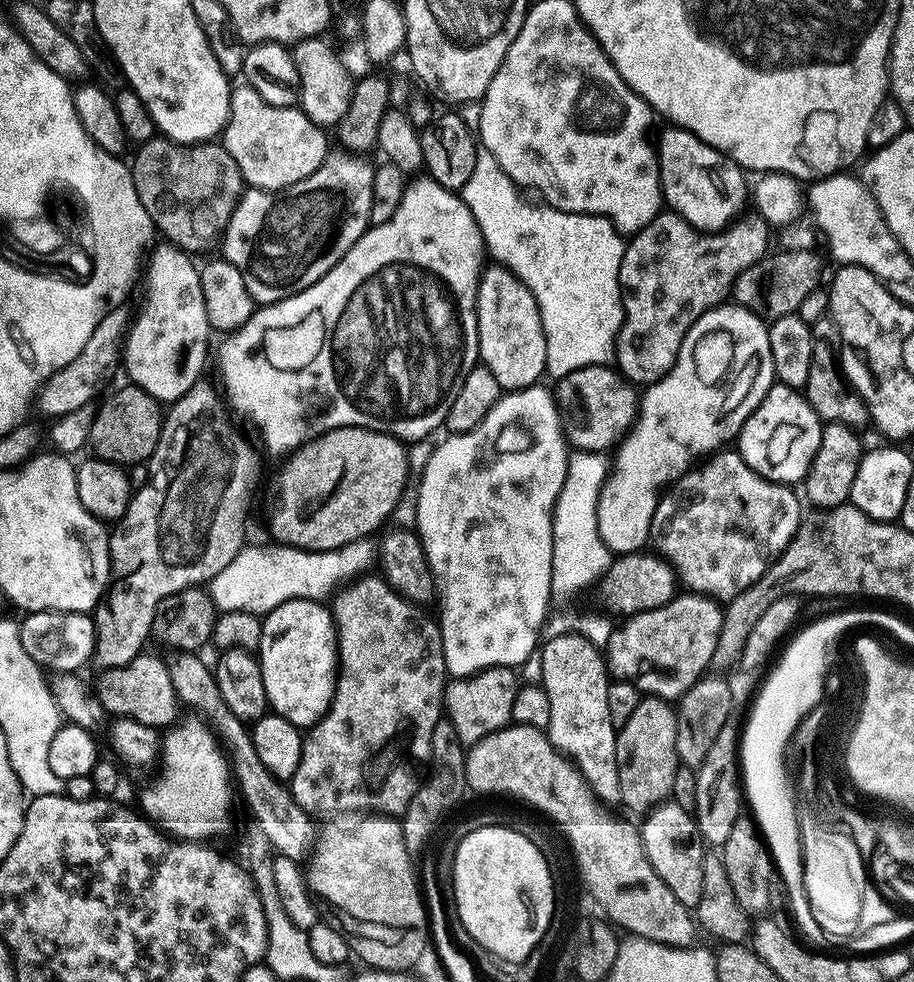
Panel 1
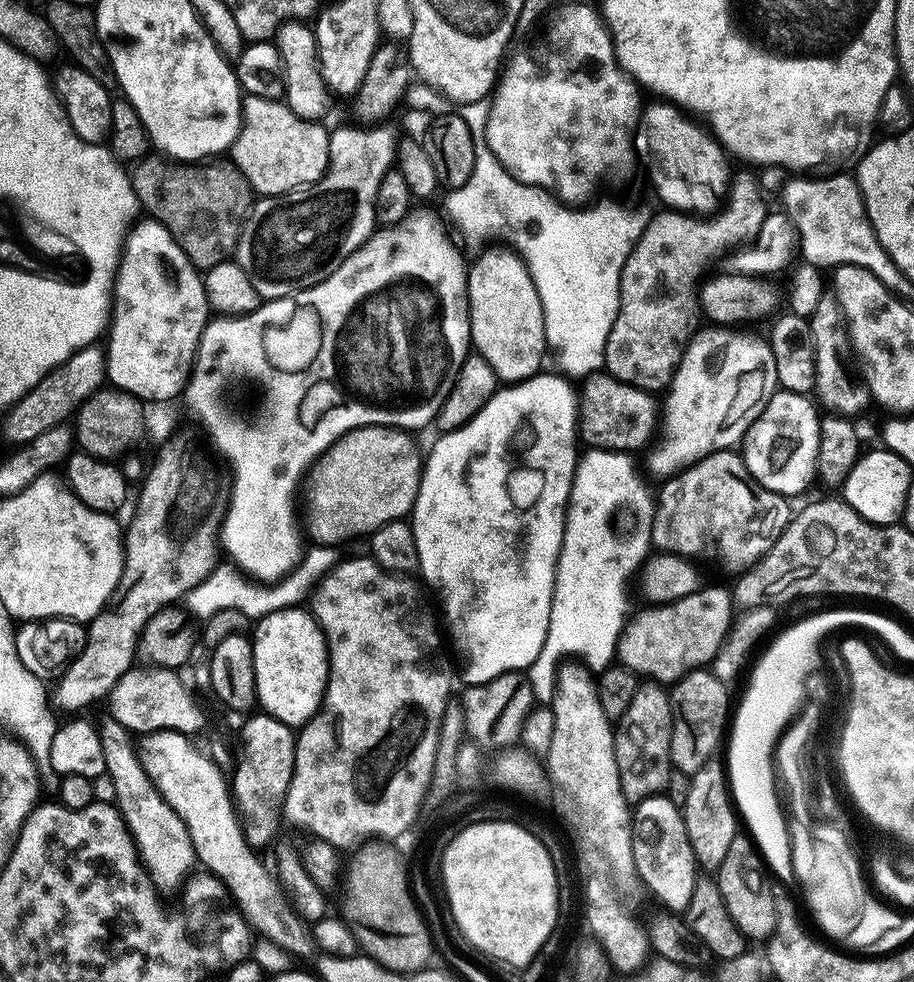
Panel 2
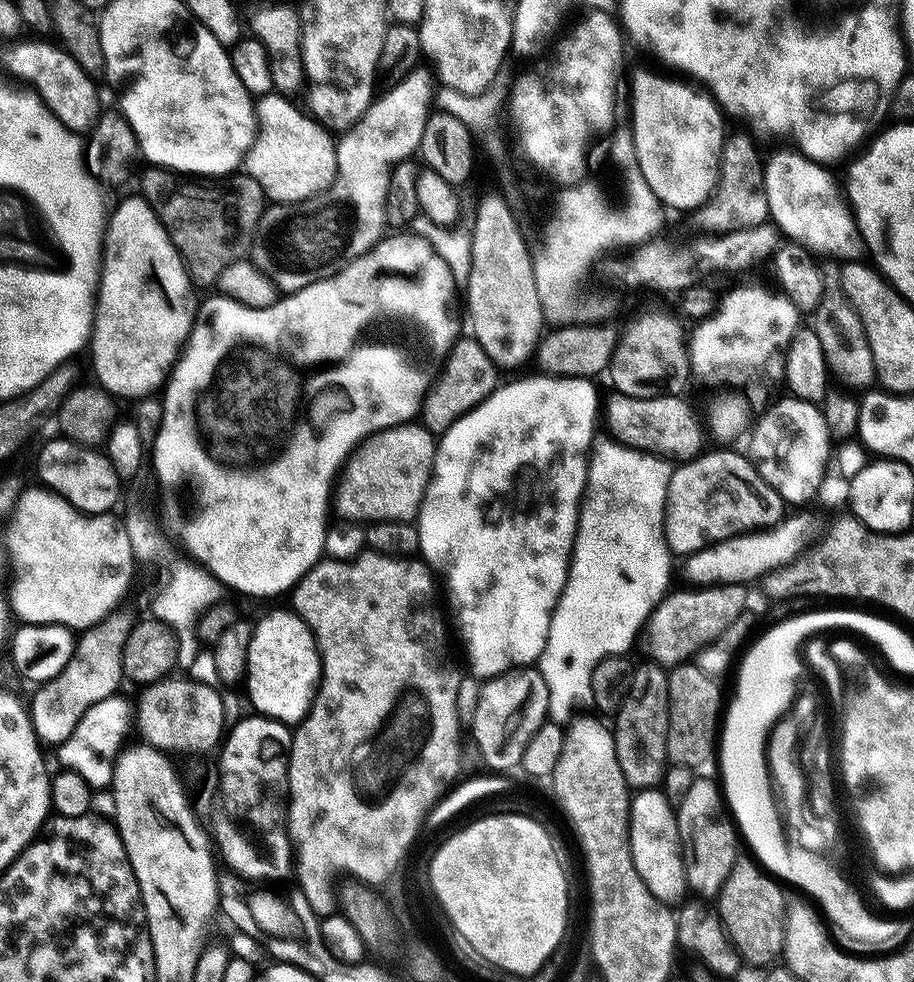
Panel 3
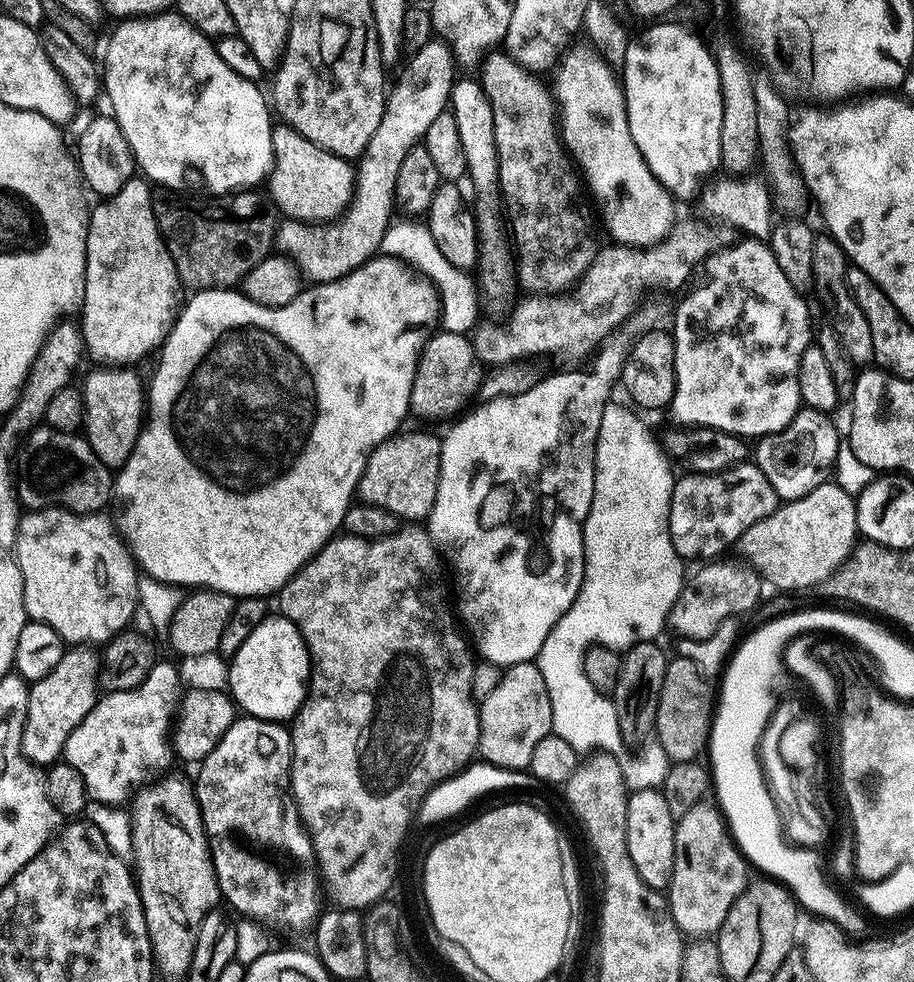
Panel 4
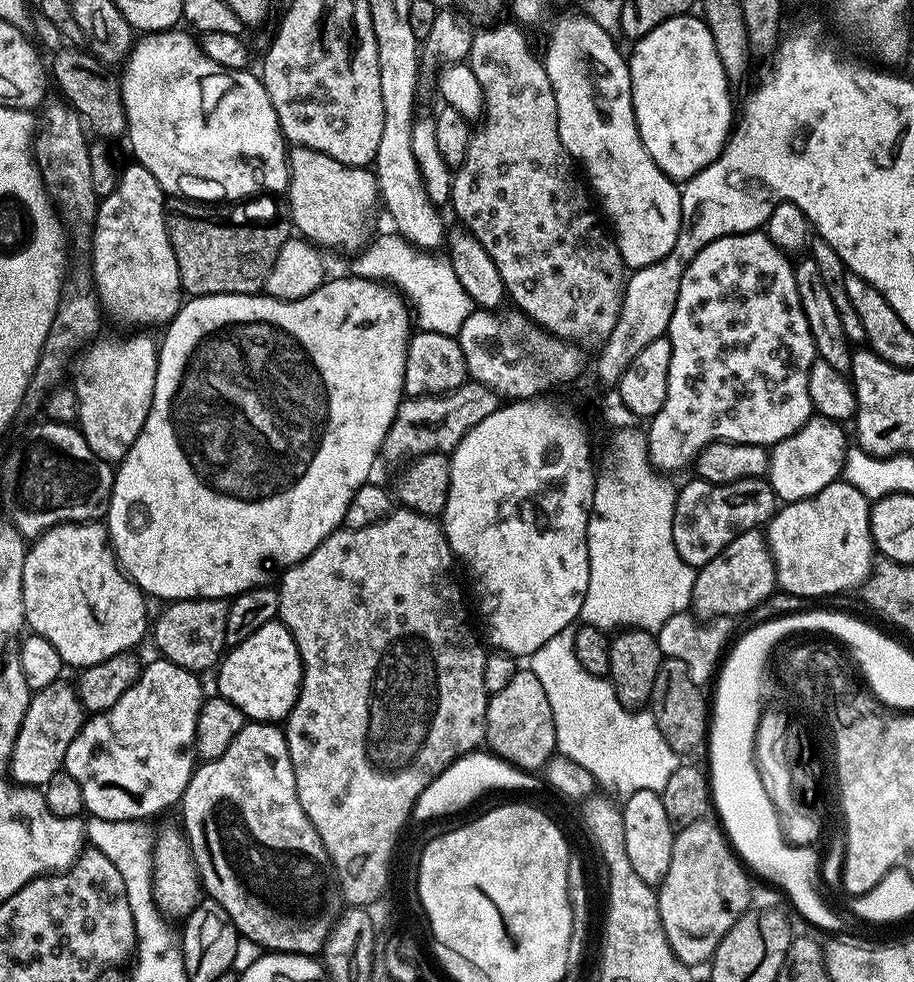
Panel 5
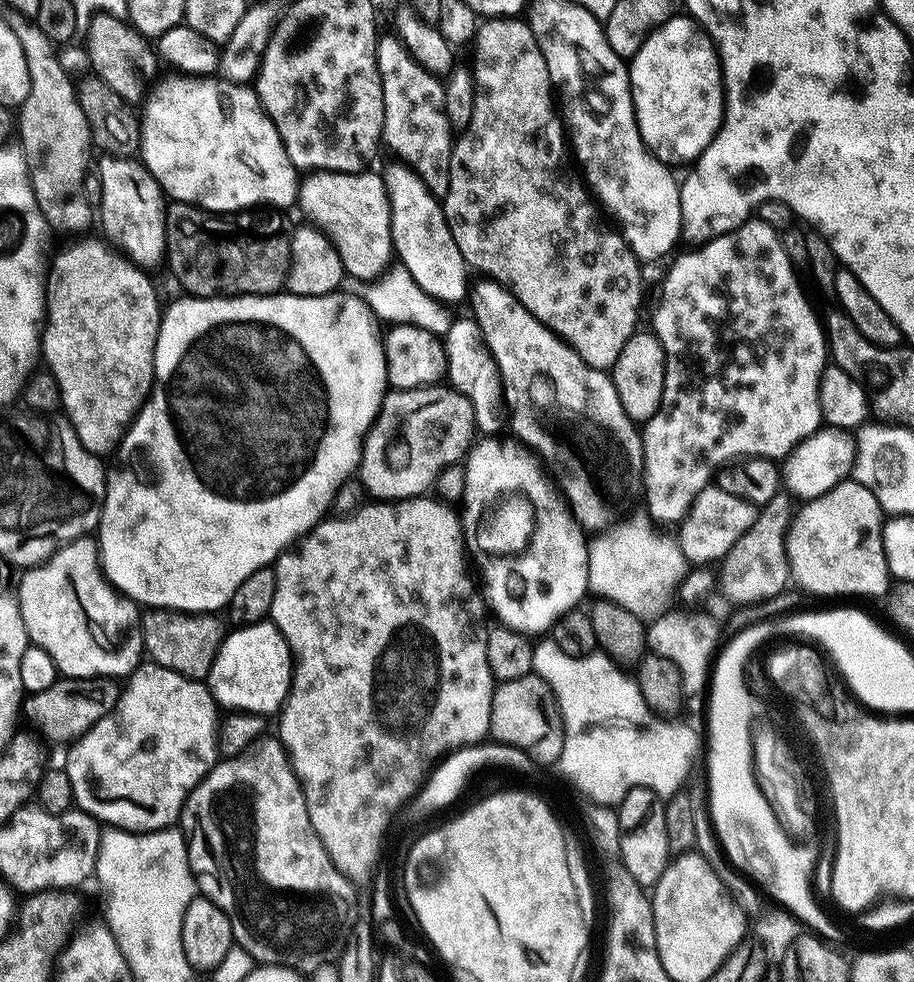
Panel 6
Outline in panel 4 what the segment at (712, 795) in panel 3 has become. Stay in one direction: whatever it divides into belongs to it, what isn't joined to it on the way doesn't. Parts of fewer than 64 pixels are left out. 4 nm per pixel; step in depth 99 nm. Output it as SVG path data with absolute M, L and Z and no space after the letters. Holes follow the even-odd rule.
M701 802L676 820L674 870L666 889L668 908L676 927L688 938L717 935L734 901L748 887L750 865L715 803Z

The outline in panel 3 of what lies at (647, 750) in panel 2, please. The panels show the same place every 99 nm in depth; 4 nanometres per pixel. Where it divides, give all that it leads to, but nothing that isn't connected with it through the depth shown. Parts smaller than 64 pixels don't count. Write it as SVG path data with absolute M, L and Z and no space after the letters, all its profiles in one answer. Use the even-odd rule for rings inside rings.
M655 662L647 663L637 663L633 667L628 692L614 713L616 728L614 724L611 729L612 737L616 743L618 766L622 766L624 781L632 790L656 788L663 781L664 769L669 763L668 747L666 746L666 738L668 737L668 672Z

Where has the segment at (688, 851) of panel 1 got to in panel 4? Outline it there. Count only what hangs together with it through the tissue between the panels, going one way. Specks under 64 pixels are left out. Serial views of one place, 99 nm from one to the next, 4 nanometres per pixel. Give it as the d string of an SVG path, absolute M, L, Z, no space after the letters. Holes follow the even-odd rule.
M641 788L629 795L626 810L626 846L630 850L630 862L634 862L634 870L638 870L642 882L657 890L667 889L674 870L676 820L670 814L670 806L666 806L663 791Z

